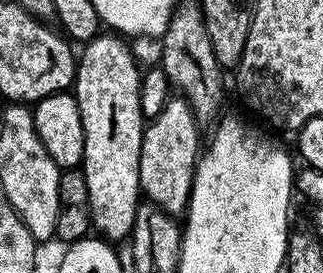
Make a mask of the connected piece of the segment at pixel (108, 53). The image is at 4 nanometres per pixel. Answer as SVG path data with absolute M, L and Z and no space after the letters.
M111 31L100 32L98 37L86 42L77 57L73 96L81 111L81 127L85 131L85 151L83 152L82 171L85 187L89 187L89 207L94 232L111 243L123 243L130 238L131 228L135 226L137 211L141 204L139 187L139 160L145 118L141 111L139 82L141 68L131 54L128 42Z

